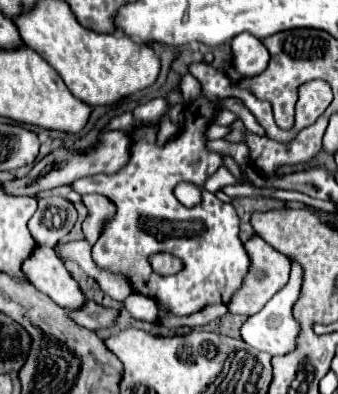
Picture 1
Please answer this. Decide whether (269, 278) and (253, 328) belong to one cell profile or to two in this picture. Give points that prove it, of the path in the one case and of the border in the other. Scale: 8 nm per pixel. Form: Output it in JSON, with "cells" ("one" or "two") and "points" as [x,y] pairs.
{"cells":"two","points":[[248,318],[262,310],[268,303],[268,300],[271,300],[272,296],[277,294],[285,286],[285,283],[289,282],[290,260]]}

